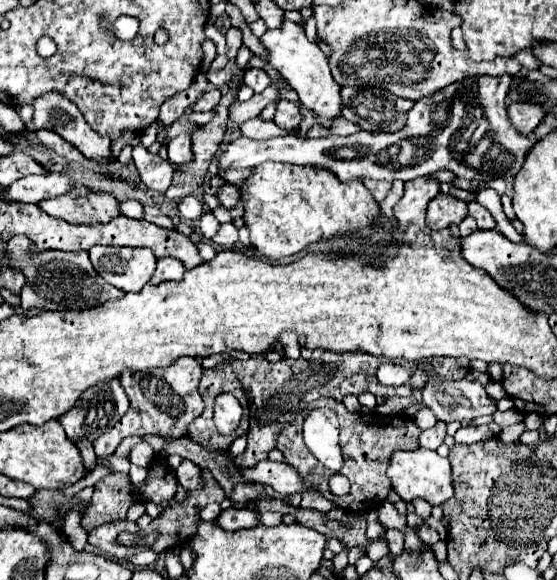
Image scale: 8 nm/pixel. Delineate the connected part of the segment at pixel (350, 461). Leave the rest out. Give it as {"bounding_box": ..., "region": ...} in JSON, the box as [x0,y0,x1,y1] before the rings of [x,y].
{"bounding_box":[305,413,421,513],"region":[[[345,413],[345,417],[341,417],[341,435],[339,435],[339,445],[341,445],[341,453],[343,453],[343,467],[341,473],[345,477],[349,477],[351,481],[351,493],[345,497],[335,497],[329,493],[327,489],[327,481],[329,481],[329,473],[323,473],[325,467],[311,455],[311,459],[307,459],[307,477],[305,477],[305,485],[309,487],[317,487],[317,491],[335,503],[335,507],[345,509],[349,513],[367,513],[367,511],[377,511],[381,507],[381,503],[385,501],[387,493],[389,493],[389,477],[385,475],[387,467],[389,467],[389,457],[393,455],[393,451],[407,451],[407,449],[419,449],[419,433],[421,429],[415,425],[415,421],[409,415],[377,415],[377,413],[369,413],[369,415],[361,415],[361,413]]]}

